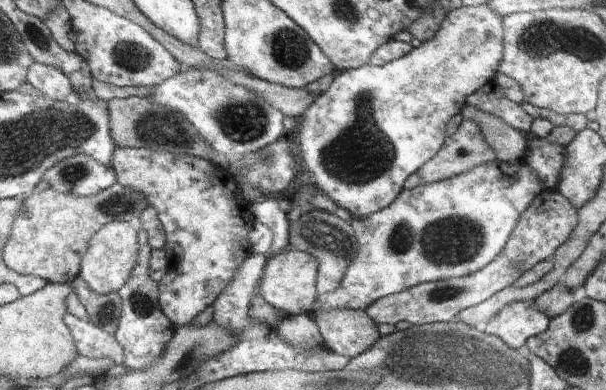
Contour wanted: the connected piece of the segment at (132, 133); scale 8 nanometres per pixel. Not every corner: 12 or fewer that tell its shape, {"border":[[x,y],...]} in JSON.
{"border":[[148,97],[107,102],[116,148],[186,153],[227,169],[194,125]]}

